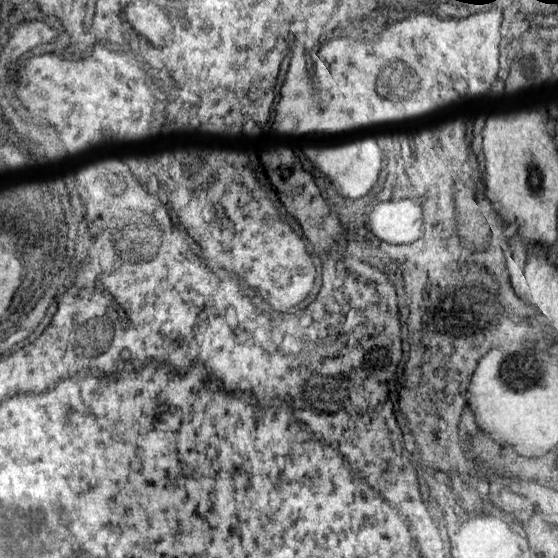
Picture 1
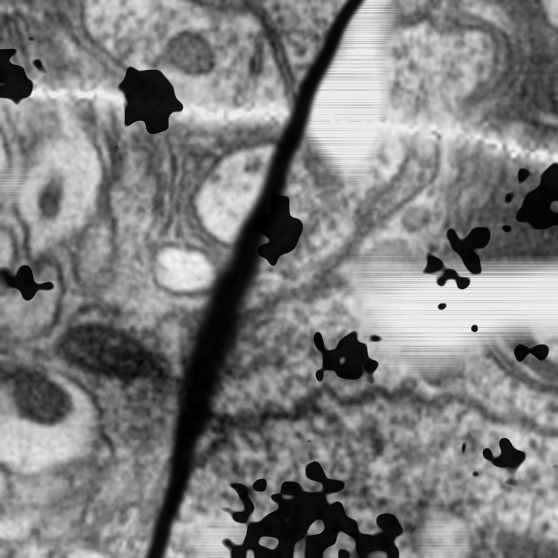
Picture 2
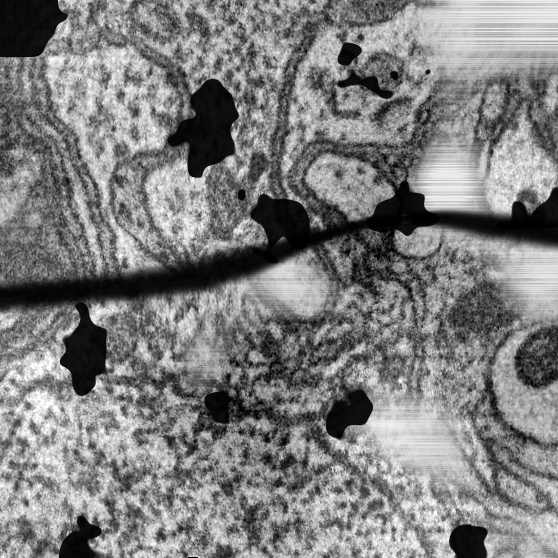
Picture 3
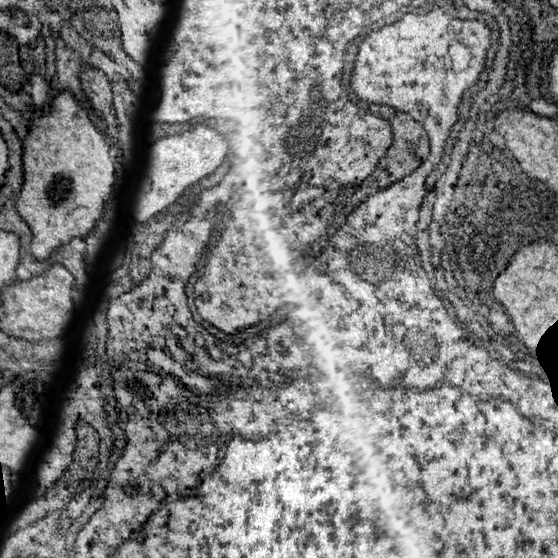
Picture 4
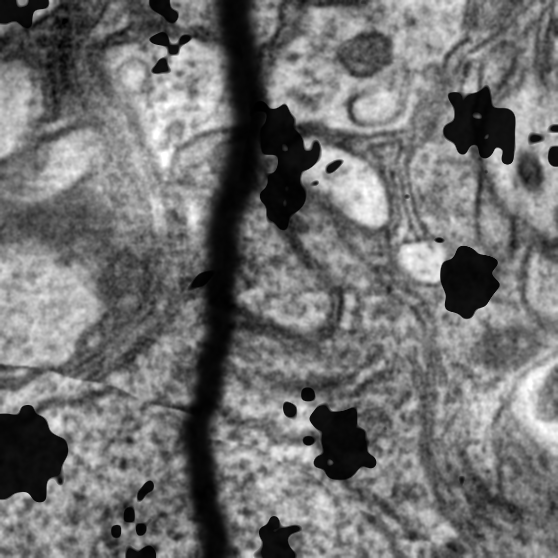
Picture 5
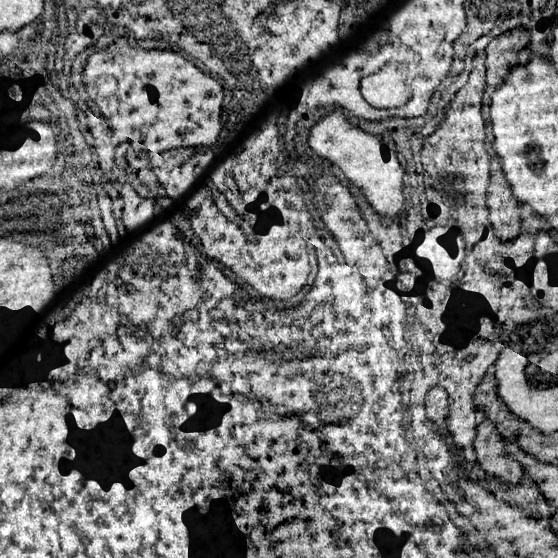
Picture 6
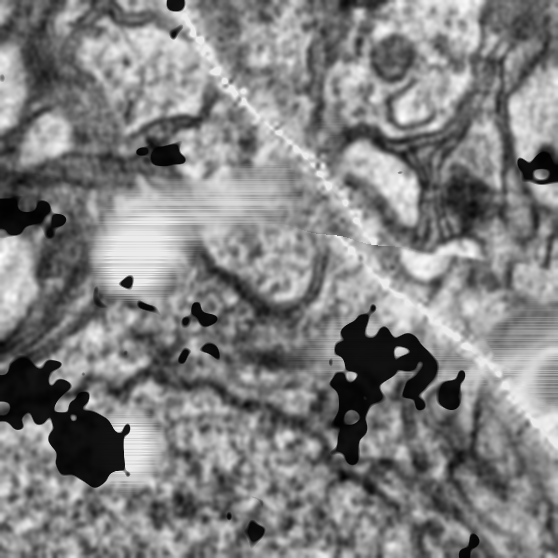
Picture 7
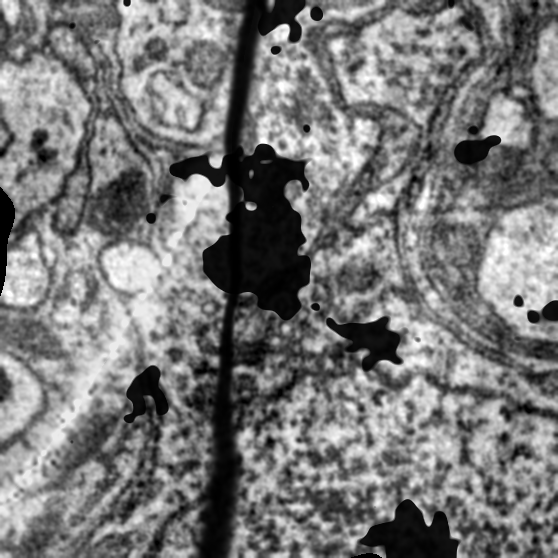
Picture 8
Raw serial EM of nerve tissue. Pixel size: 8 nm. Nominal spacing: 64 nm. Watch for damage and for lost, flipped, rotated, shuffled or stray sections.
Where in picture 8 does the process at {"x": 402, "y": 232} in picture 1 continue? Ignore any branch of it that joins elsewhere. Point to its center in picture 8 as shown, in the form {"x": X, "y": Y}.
{"x": 128, "y": 266}

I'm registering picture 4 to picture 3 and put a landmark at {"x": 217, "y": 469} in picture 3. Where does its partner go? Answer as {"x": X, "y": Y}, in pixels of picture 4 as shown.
{"x": 330, "y": 488}

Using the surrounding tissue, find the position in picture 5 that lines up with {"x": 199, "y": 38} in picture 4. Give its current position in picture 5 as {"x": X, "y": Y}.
{"x": 322, "y": 46}

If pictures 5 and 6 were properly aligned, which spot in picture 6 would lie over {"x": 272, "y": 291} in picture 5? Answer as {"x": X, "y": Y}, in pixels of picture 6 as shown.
{"x": 260, "y": 261}

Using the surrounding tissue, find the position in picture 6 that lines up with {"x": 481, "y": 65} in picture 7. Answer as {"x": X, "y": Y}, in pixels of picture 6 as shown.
{"x": 463, "y": 52}

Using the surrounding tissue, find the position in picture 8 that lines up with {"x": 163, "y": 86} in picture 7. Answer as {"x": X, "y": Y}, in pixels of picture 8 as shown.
{"x": 384, "y": 75}

